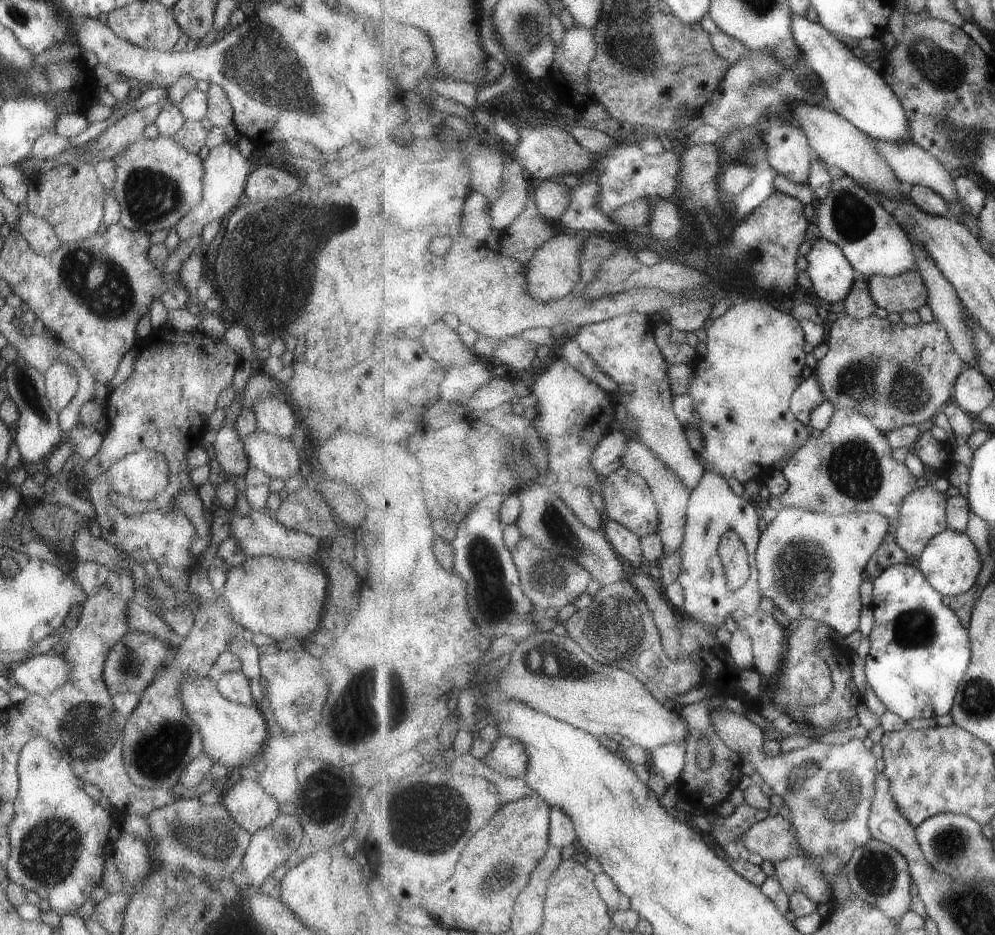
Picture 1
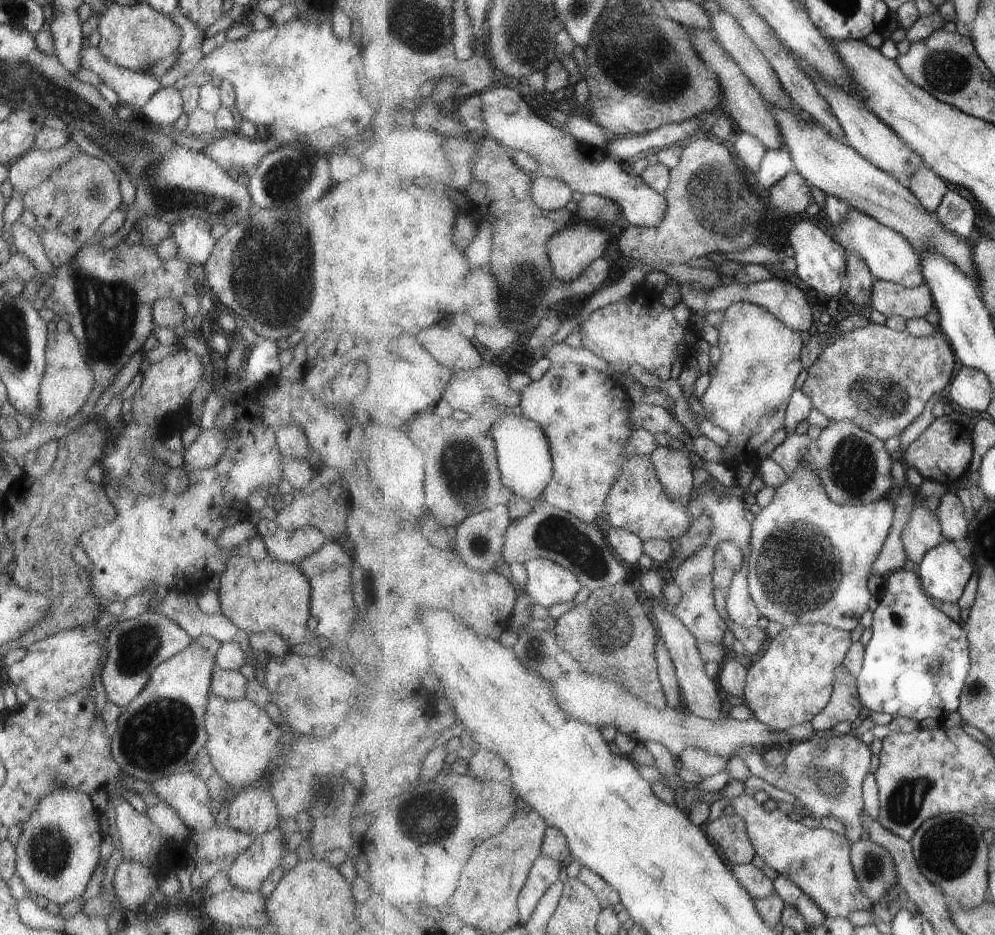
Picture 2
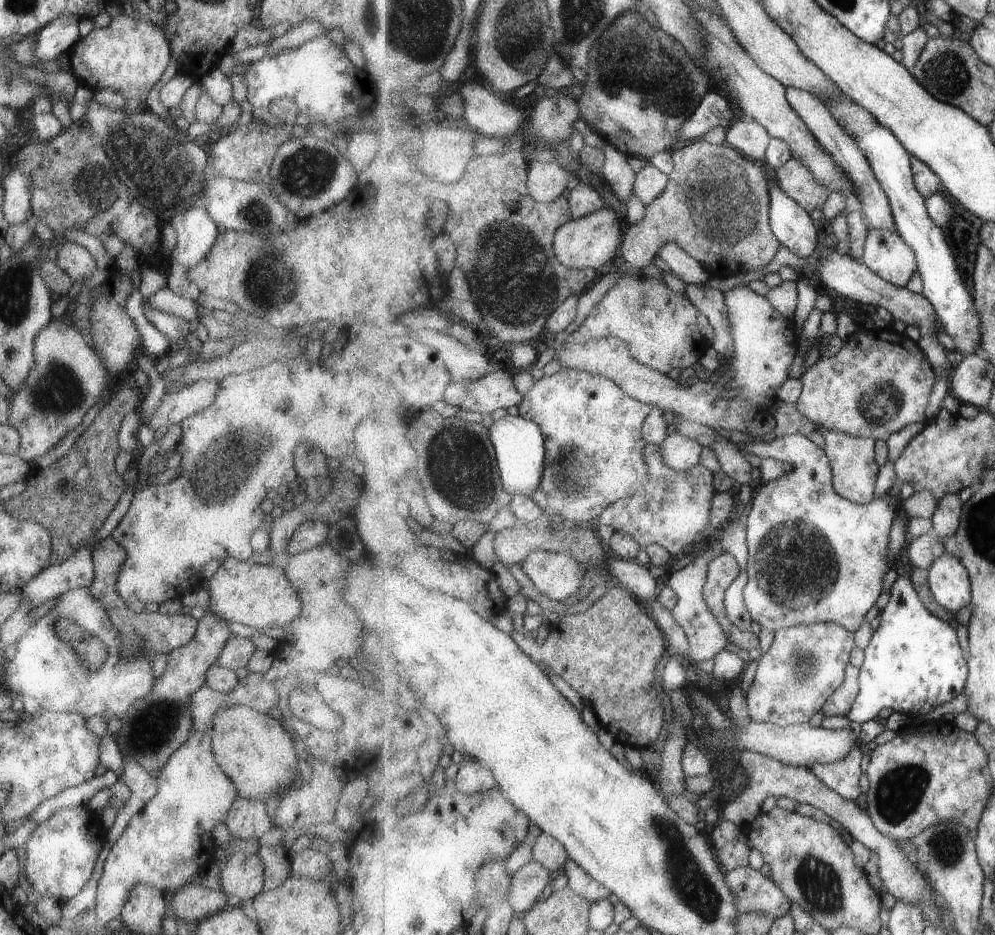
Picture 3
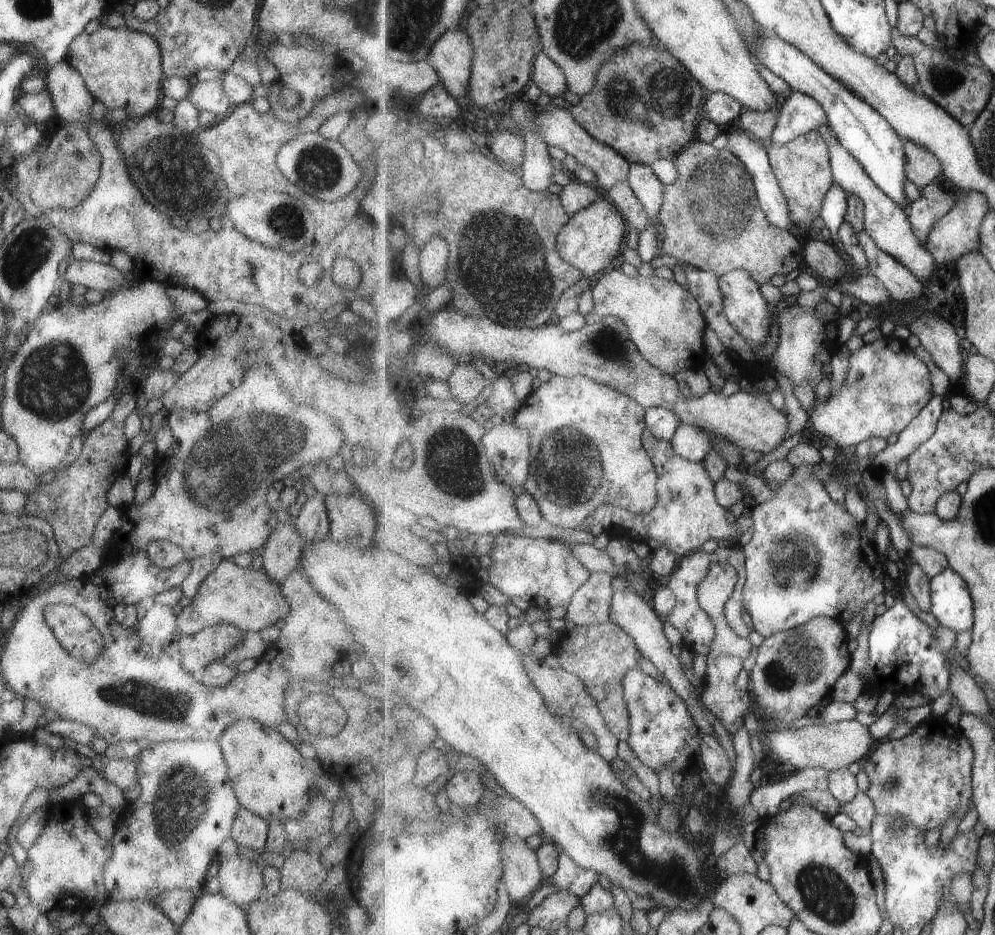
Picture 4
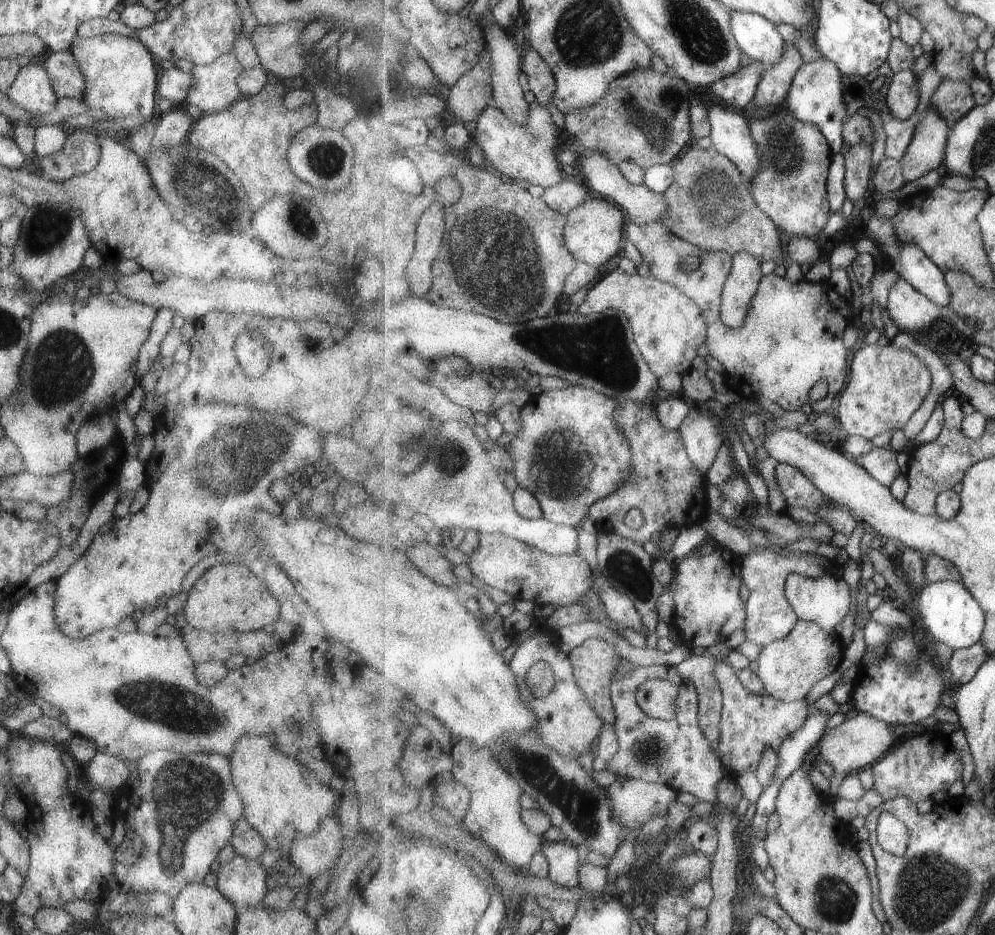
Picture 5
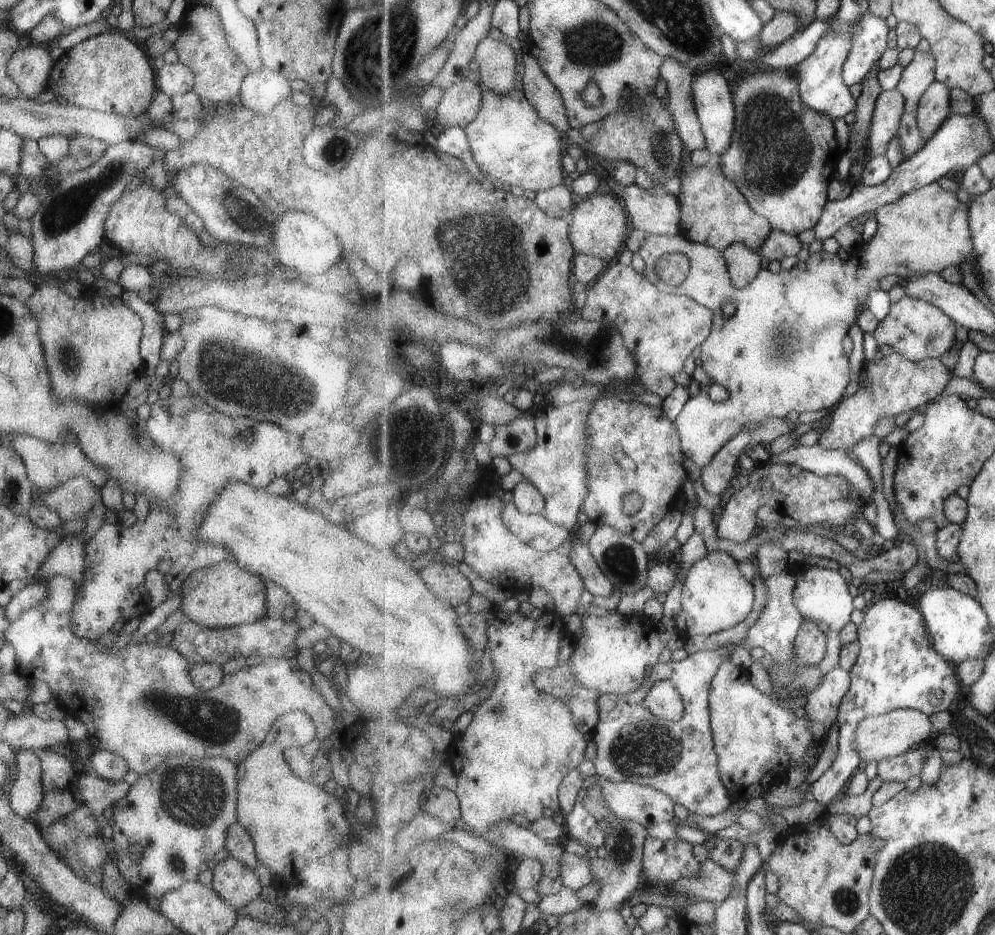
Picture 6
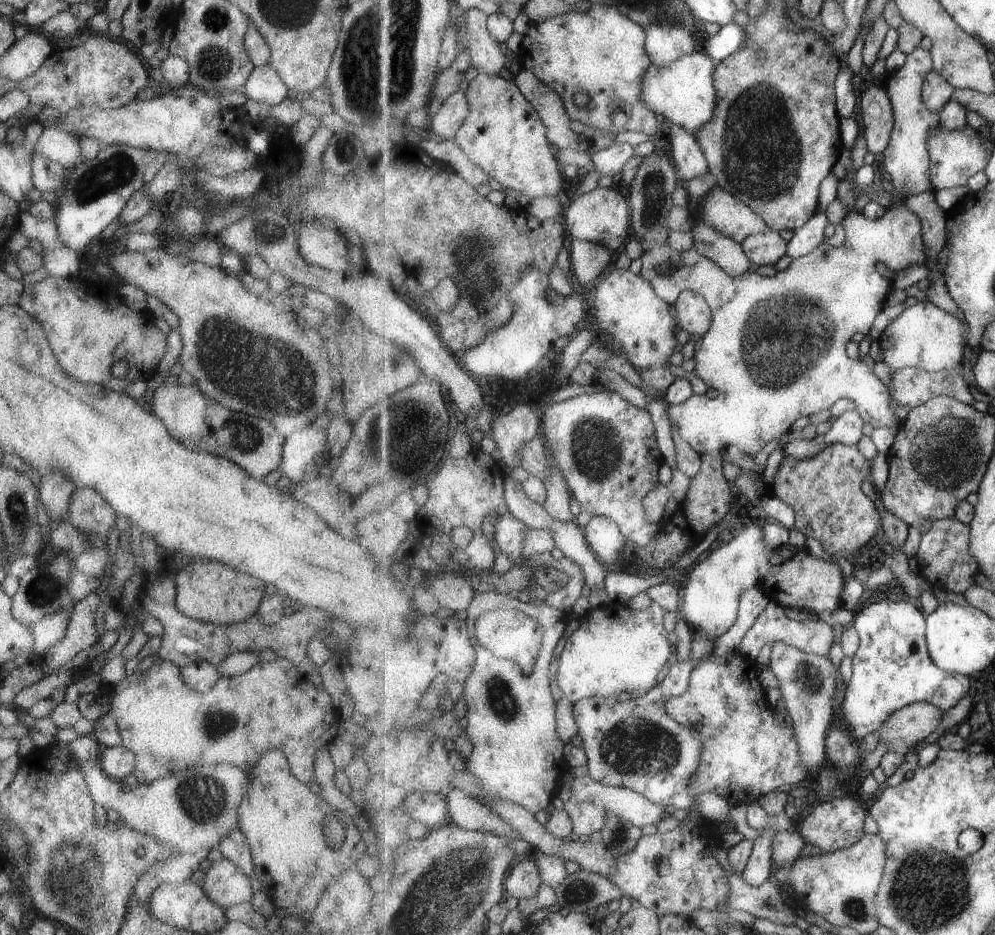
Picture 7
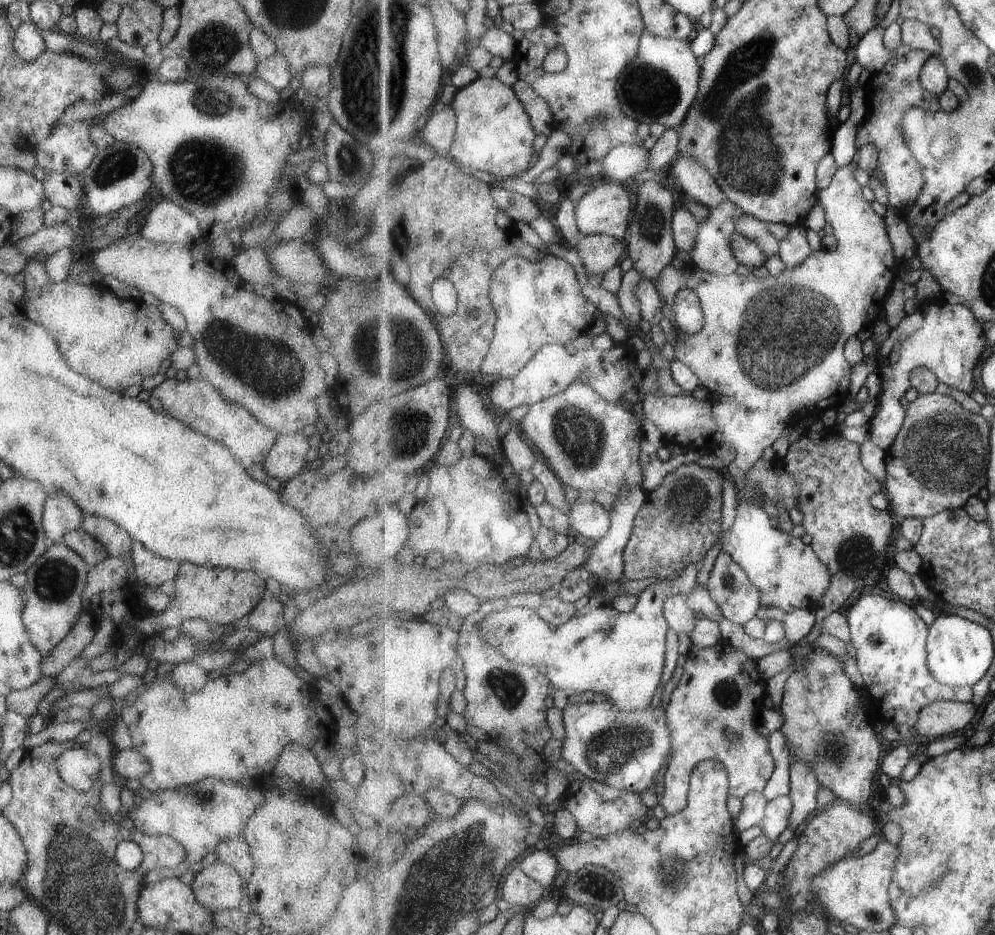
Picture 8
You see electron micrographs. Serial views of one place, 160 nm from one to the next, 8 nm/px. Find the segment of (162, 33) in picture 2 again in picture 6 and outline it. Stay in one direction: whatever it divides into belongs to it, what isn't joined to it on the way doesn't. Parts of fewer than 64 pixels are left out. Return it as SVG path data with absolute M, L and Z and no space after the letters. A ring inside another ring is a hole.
M107 31L85 38L66 50L53 64L47 88L63 96L70 105L118 115L138 115L147 112L153 98L155 69L145 50L133 38L119 32Z

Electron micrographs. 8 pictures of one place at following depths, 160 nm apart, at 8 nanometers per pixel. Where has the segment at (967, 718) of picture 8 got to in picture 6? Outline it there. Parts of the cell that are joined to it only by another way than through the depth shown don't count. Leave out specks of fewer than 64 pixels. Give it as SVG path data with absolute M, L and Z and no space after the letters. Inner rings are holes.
M910 708L897 709L881 716L868 717L861 721L856 735L858 749L864 764L868 760L875 759L879 762L905 754L908 750L931 742L935 732L926 712Z

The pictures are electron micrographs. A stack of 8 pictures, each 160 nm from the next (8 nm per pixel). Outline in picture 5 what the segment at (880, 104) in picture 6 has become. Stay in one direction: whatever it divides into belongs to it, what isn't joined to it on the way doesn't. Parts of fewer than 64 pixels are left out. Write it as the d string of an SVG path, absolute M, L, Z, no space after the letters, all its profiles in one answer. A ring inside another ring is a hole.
M909 69L893 75L887 82L884 89L885 100L890 113L895 118L905 120L917 110L917 104L919 104L918 79L917 74Z

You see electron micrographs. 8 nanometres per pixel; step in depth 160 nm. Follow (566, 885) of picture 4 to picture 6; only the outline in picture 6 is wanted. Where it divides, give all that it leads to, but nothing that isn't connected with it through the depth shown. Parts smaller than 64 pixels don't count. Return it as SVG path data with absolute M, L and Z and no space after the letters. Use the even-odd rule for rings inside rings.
M503 819L498 825L489 829L484 838L493 846L499 846L505 851L508 851L508 855L512 857L514 861L531 857L541 862L544 868L542 874L543 878L541 878L539 884L535 888L541 898L556 895L558 892L561 892L564 884L560 873L560 862L562 861L563 855L566 853L564 851L563 842L555 843L546 841L529 827L529 825L515 820L512 821L511 819Z

